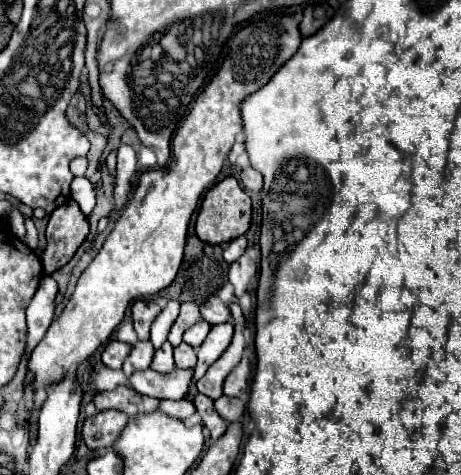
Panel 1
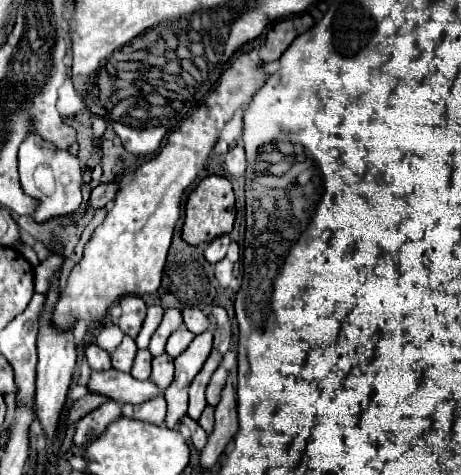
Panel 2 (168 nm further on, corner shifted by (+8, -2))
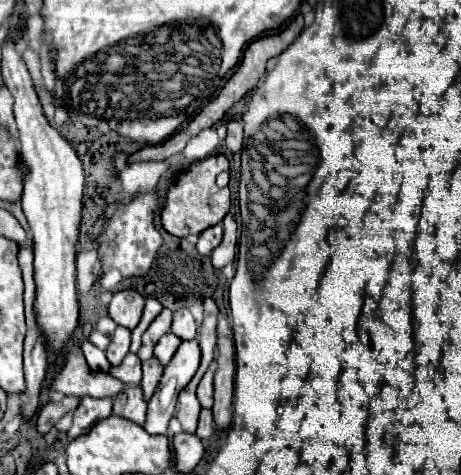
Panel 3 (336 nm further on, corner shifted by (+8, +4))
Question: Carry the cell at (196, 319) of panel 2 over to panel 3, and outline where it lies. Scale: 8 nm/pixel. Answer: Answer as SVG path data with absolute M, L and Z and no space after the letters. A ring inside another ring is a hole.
M188 309L174 311L174 317L172 317L172 333L176 337L180 337L182 341L196 339L196 325L194 325L194 319L192 319L192 315L190 315Z

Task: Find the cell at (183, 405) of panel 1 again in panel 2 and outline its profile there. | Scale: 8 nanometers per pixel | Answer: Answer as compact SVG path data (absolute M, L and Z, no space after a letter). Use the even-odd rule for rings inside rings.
M150 399L142 405L122 405L122 415L130 419L148 421L154 425L164 425L166 421L166 403L164 399Z

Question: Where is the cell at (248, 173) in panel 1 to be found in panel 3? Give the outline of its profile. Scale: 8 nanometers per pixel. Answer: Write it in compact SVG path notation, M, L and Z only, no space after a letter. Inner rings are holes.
M232 119L232 121L228 121L226 127L228 127L228 135L226 135L224 143L232 153L238 153L242 149L242 123L238 119Z

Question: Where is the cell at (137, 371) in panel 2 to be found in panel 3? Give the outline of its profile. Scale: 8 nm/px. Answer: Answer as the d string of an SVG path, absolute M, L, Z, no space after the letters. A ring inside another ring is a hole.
M128 353L128 357L124 357L124 361L118 367L110 367L110 375L116 377L118 381L122 381L124 385L138 385L140 383L140 359L134 353Z

